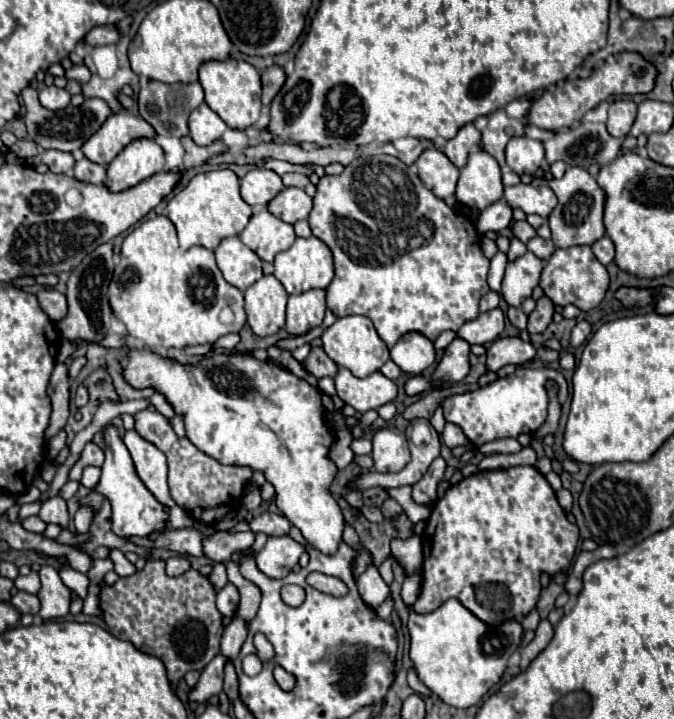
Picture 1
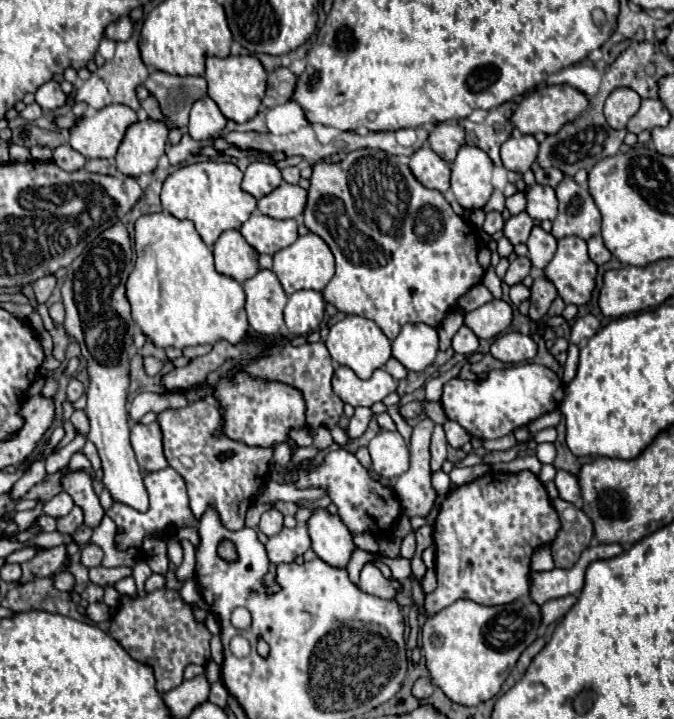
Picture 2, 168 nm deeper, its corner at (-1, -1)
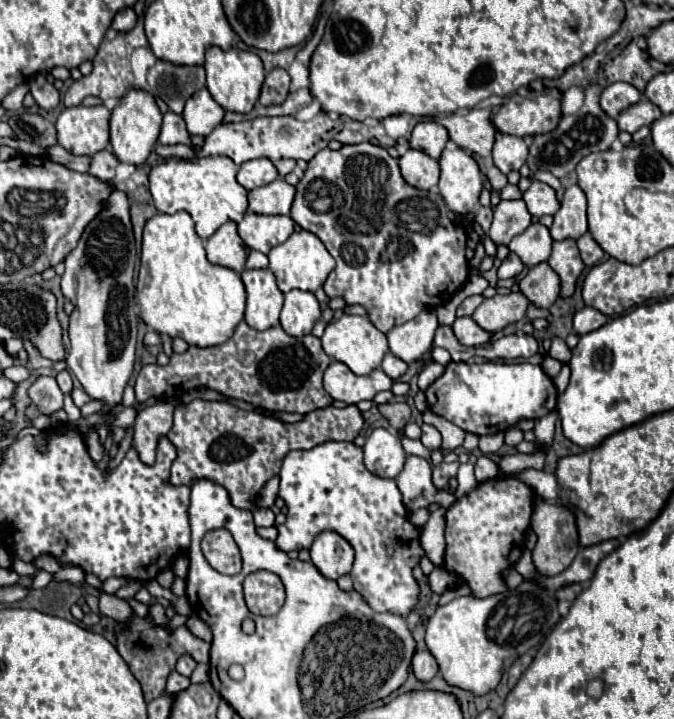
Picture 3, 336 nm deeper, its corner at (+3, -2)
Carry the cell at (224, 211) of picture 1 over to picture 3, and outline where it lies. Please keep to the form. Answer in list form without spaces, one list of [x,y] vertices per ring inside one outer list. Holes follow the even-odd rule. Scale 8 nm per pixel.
[[[198,156],[192,160],[168,158],[166,162],[150,170],[150,192],[158,212],[172,214],[186,210],[194,222],[202,240],[208,240],[224,222],[240,222],[248,208],[248,190],[236,182],[238,166],[228,156]]]

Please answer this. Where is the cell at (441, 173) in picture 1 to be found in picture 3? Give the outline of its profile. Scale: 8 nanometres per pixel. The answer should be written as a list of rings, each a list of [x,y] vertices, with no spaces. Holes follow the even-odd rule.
[[[406,150],[404,156],[400,156],[400,170],[402,178],[420,190],[432,190],[438,184],[440,176],[440,166],[434,158],[420,150]]]

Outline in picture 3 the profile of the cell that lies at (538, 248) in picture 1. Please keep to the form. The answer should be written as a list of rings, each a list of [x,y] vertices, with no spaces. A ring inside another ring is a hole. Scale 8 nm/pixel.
[[[530,224],[520,236],[514,236],[508,248],[520,256],[520,260],[528,266],[546,260],[552,250],[552,236],[544,224]]]

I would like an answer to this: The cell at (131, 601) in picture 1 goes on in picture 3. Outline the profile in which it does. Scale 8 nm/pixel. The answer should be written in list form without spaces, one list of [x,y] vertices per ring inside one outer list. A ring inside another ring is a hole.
[[[154,604],[154,606],[150,606],[150,618],[148,620],[134,616],[130,626],[126,626],[126,628],[116,626],[118,652],[124,658],[124,662],[128,664],[134,678],[140,682],[146,702],[158,698],[164,692],[166,678],[174,670],[176,660],[182,654],[190,654],[196,662],[208,662],[210,644],[206,644],[204,640],[192,636],[186,626],[180,626],[178,630],[170,632],[170,630],[166,630],[166,622],[168,622],[168,618],[164,616],[164,608],[160,604]]]

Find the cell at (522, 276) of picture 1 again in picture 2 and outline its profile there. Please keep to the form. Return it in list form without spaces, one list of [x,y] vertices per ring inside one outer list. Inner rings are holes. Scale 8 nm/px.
[[[514,257],[510,261],[510,267],[508,267],[508,273],[504,275],[504,283],[506,285],[518,285],[524,281],[524,277],[530,275],[530,269],[532,269],[532,263],[528,257]]]

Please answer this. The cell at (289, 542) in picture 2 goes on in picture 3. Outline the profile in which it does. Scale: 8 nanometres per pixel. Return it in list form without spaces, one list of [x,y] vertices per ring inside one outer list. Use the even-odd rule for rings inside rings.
[[[322,442],[310,450],[294,450],[294,452],[288,452],[288,456],[284,458],[284,464],[282,464],[282,470],[280,470],[280,490],[278,490],[278,496],[284,500],[286,508],[288,508],[288,514],[286,514],[286,522],[282,526],[278,526],[278,540],[276,540],[276,546],[284,552],[290,552],[290,550],[308,550],[314,542],[314,538],[324,532],[324,530],[332,530],[332,532],[338,532],[344,540],[350,542],[350,546],[354,548],[356,552],[356,560],[354,560],[354,566],[352,566],[352,580],[354,580],[354,590],[364,598],[364,602],[376,610],[376,612],[394,612],[394,614],[400,614],[400,616],[408,616],[414,606],[418,604],[418,598],[420,598],[420,586],[416,582],[416,578],[412,576],[412,570],[414,566],[420,564],[420,560],[424,558],[424,548],[420,546],[420,534],[422,534],[422,528],[420,526],[414,526],[410,522],[410,512],[406,510],[404,502],[402,502],[402,494],[396,486],[394,480],[386,480],[386,478],[378,478],[378,476],[372,476],[364,462],[362,462],[362,448],[356,446],[354,442]]]

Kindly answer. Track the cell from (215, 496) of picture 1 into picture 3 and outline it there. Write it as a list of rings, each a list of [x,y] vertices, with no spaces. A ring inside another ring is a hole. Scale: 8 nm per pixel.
[[[196,398],[188,404],[180,404],[174,412],[174,426],[168,432],[168,438],[176,446],[178,458],[172,464],[168,482],[174,486],[184,486],[184,484],[192,486],[192,480],[196,480],[196,478],[216,480],[218,484],[228,488],[228,494],[232,498],[232,504],[236,504],[236,508],[252,510],[256,504],[258,492],[272,476],[276,476],[280,472],[282,460],[290,450],[308,450],[308,448],[314,448],[316,444],[322,444],[328,440],[354,440],[360,434],[362,426],[364,426],[364,416],[358,410],[358,406],[354,406],[354,404],[350,404],[346,408],[334,408],[334,406],[318,408],[318,410],[304,414],[304,418],[300,422],[288,424],[288,422],[280,422],[274,418],[266,418],[258,412],[240,410],[228,402],[208,402],[208,400]]]

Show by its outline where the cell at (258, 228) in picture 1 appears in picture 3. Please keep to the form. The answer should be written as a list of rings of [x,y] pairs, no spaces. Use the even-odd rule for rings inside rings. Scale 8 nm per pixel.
[[[246,212],[242,222],[238,222],[238,234],[244,244],[262,254],[268,254],[274,246],[286,242],[292,232],[294,222],[290,216],[264,216]]]

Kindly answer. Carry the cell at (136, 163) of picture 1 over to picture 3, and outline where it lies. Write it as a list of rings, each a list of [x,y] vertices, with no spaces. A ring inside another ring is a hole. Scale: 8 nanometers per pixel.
[[[130,88],[120,98],[120,104],[112,108],[112,116],[110,116],[110,144],[112,144],[116,158],[120,162],[128,162],[134,166],[142,164],[156,146],[156,140],[160,134],[160,124],[162,124],[162,114],[156,106],[154,96],[146,90]]]

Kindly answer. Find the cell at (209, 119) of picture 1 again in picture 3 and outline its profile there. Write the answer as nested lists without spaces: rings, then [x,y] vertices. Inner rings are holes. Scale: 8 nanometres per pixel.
[[[202,88],[188,98],[182,118],[190,134],[208,136],[208,132],[212,132],[212,128],[216,128],[216,124],[222,122],[224,108],[210,96],[208,88]]]

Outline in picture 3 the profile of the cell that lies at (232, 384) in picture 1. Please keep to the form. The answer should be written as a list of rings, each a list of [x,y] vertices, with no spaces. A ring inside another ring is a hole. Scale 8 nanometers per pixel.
[[[322,532],[320,536],[316,536],[310,548],[310,556],[318,572],[330,580],[348,574],[354,562],[352,546],[336,532]]]

